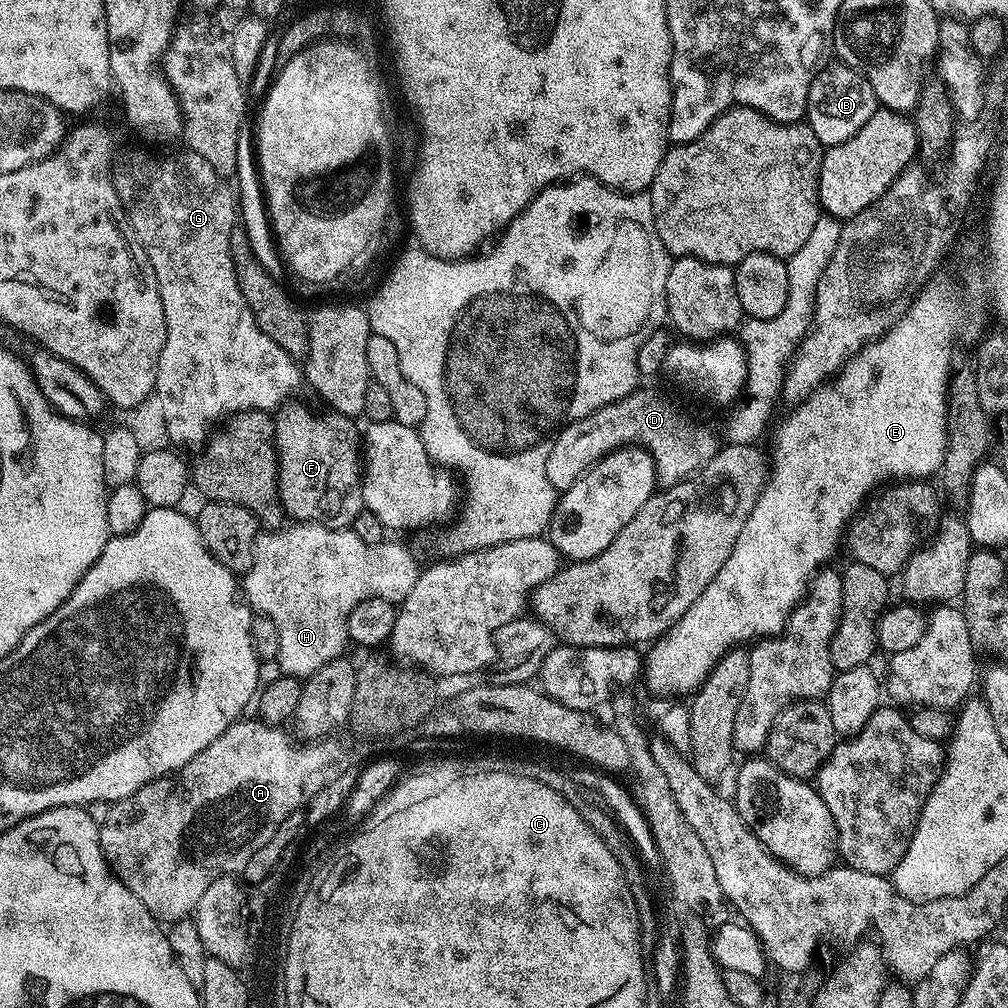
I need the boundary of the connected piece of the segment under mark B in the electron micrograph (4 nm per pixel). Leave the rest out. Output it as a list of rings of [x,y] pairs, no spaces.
[[[825,63],[810,82],[806,122],[814,130],[818,142],[825,146],[846,142],[870,119],[878,107],[878,101],[868,79],[848,64]]]

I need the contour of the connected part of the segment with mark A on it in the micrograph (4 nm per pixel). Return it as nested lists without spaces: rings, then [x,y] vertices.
[[[259,718],[248,719],[237,720],[222,735],[214,738],[214,742],[210,742],[210,746],[206,746],[206,750],[202,750],[202,754],[194,754],[194,758],[190,758],[190,762],[186,762],[186,766],[180,768],[178,778],[172,774],[159,776],[157,780],[150,781],[134,794],[115,801],[106,814],[106,822],[99,825],[100,849],[108,867],[112,869],[112,874],[132,891],[134,898],[138,898],[138,902],[142,902],[142,906],[146,906],[146,910],[150,910],[150,914],[157,922],[180,920],[183,916],[191,917],[195,913],[202,894],[206,894],[210,882],[223,876],[236,876],[243,873],[246,862],[249,862],[262,846],[271,841],[282,822],[285,822],[288,816],[299,813],[300,803],[304,800],[304,784],[306,784],[306,778],[300,772],[300,768],[306,762],[305,757],[296,753],[296,748],[292,745],[291,738],[284,733],[283,727],[266,724]]]

